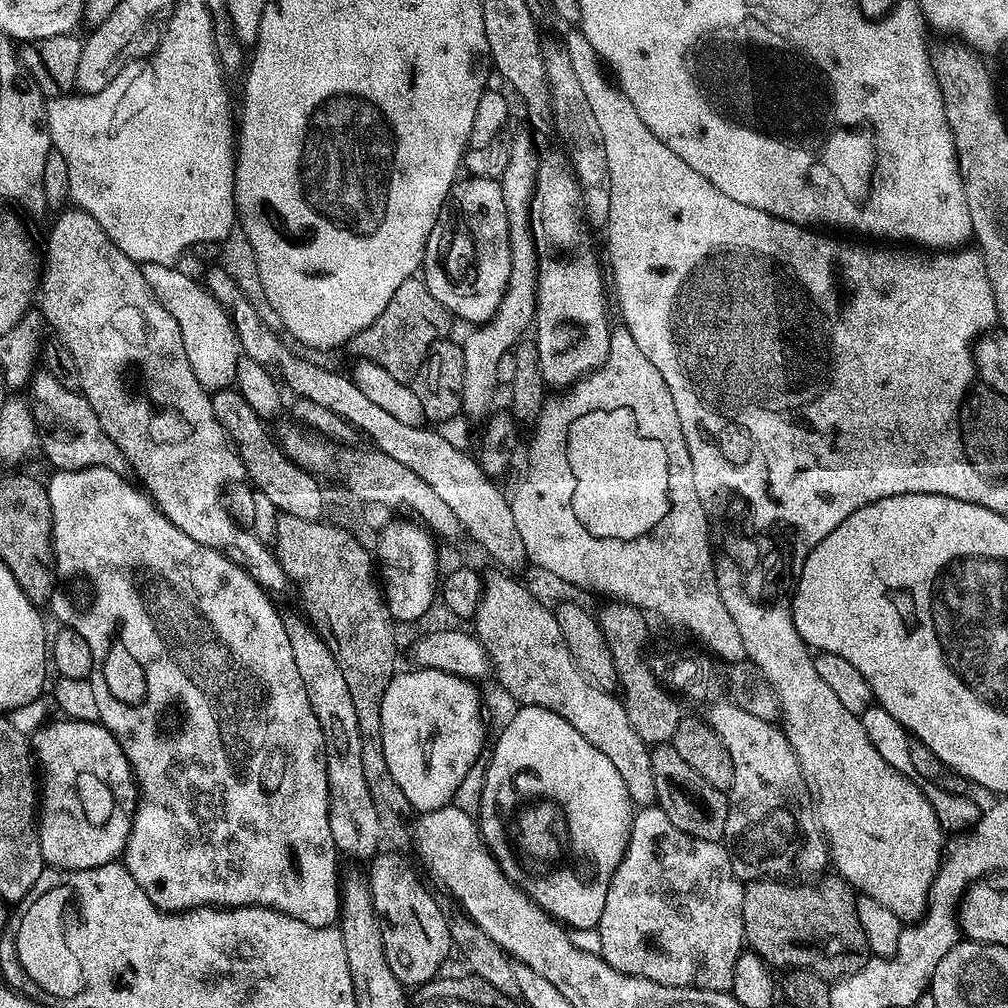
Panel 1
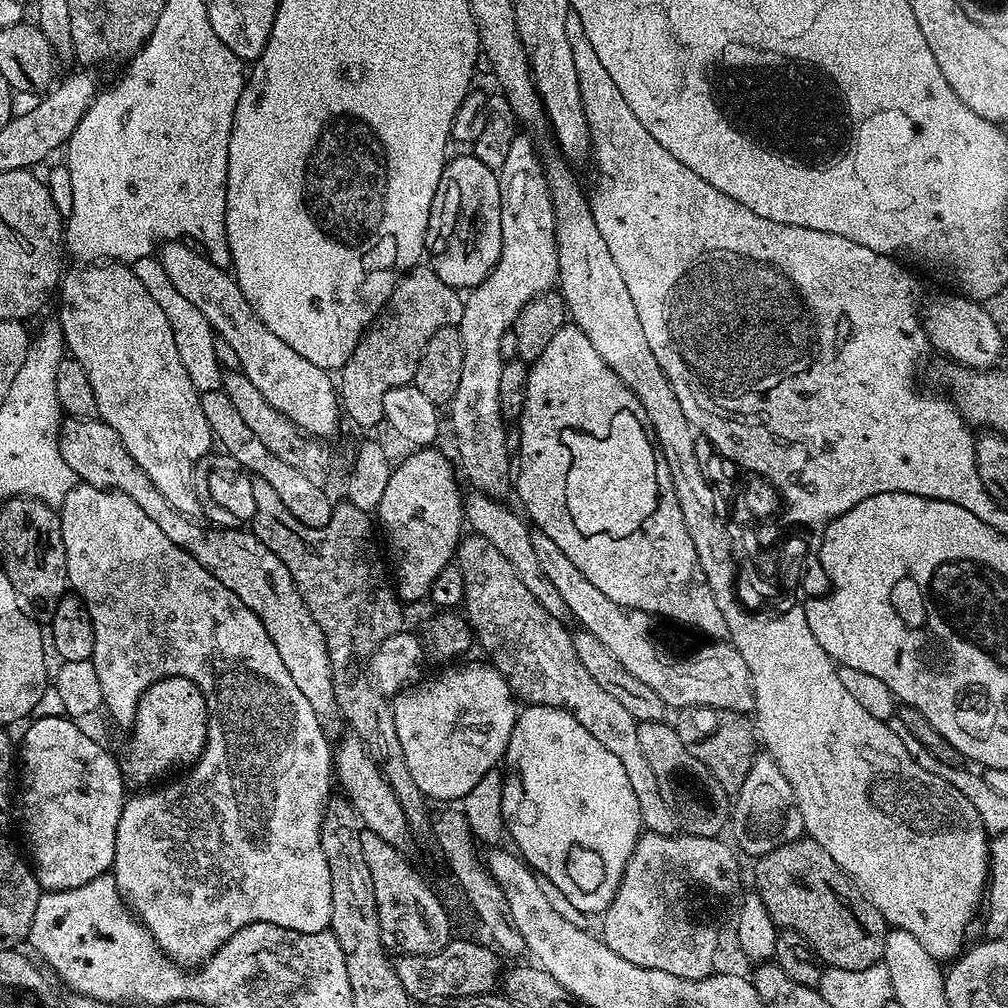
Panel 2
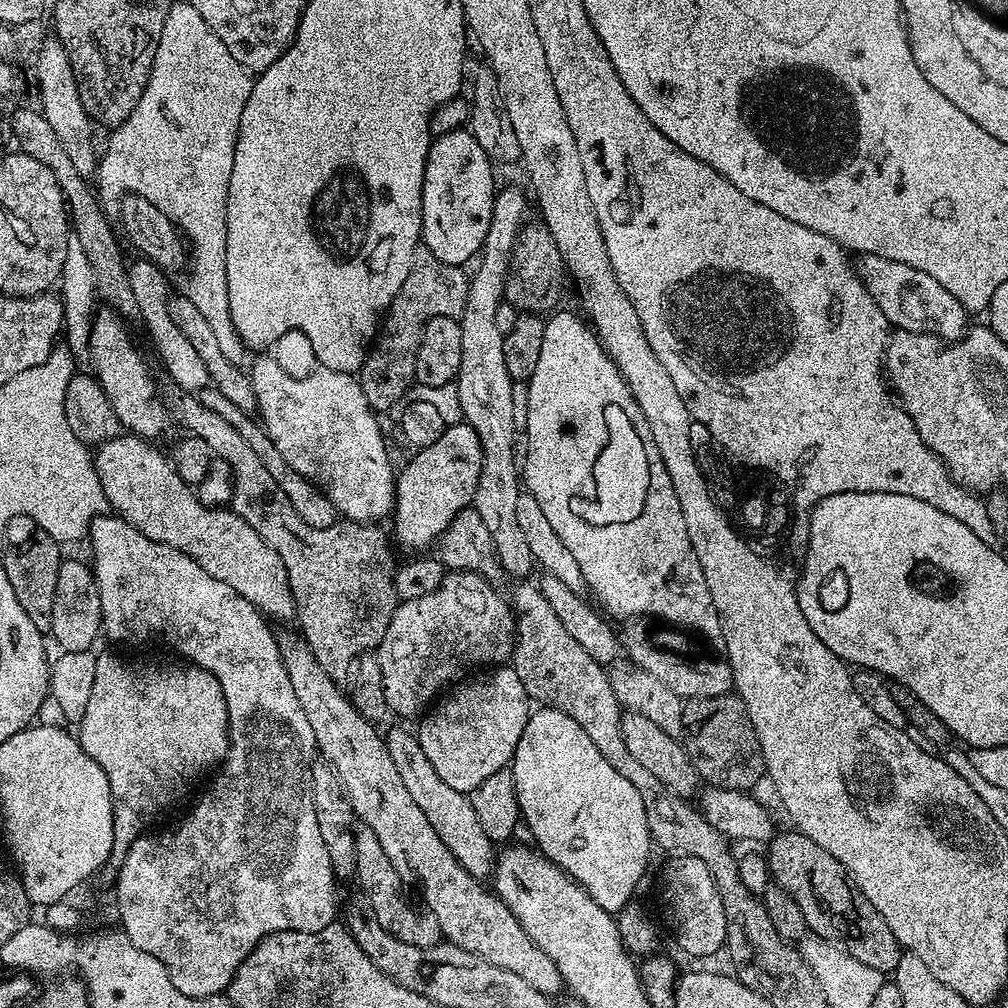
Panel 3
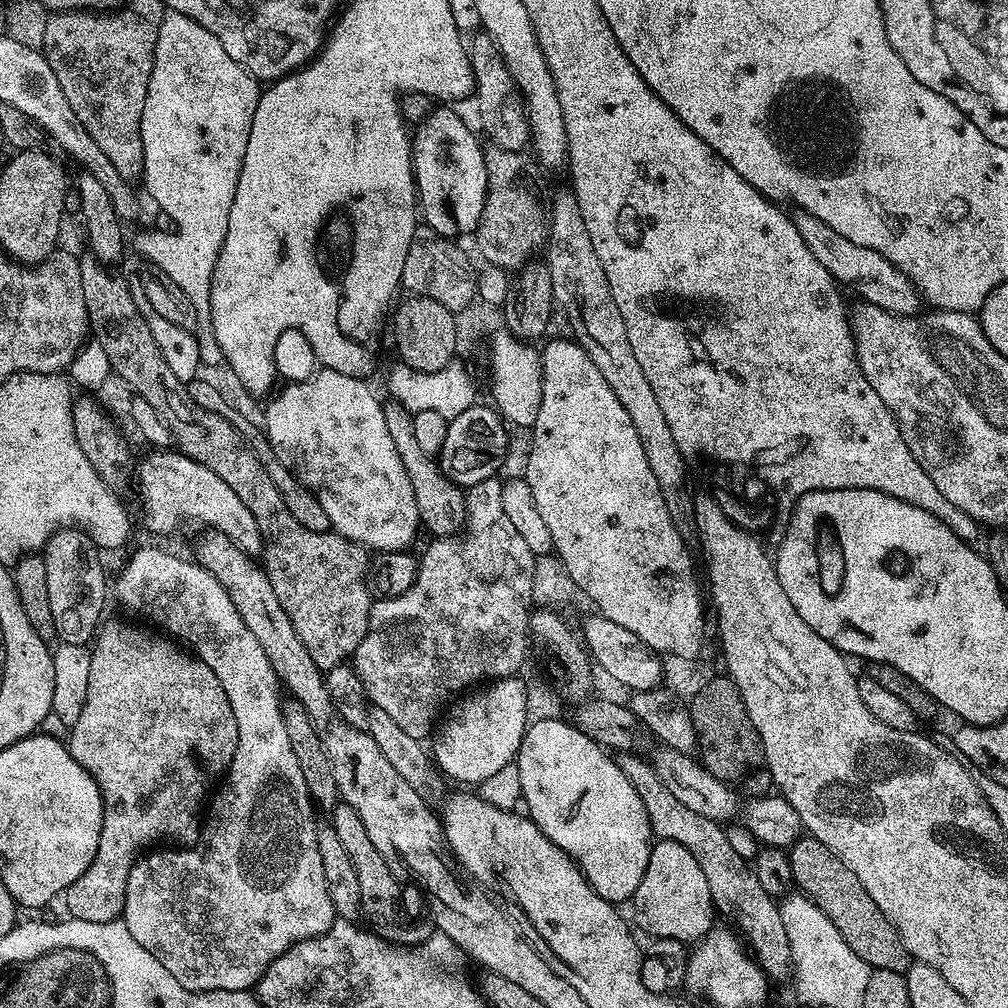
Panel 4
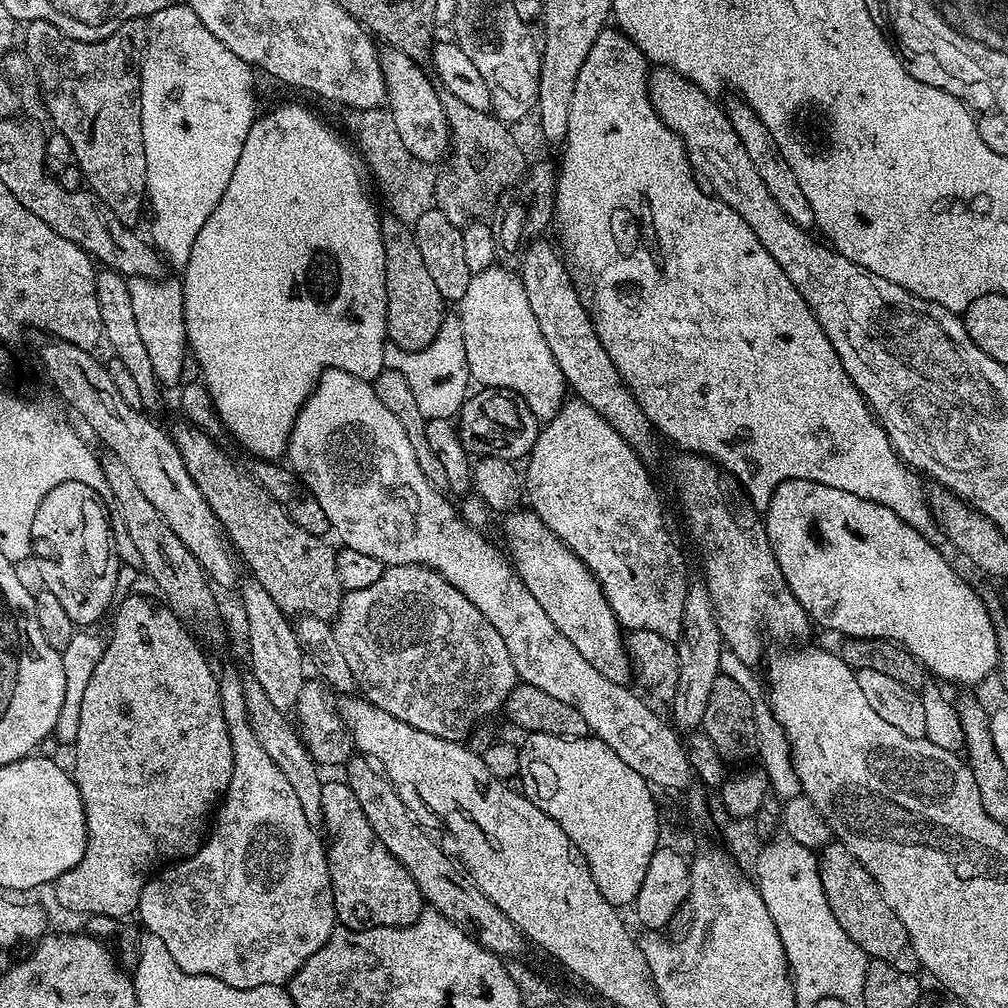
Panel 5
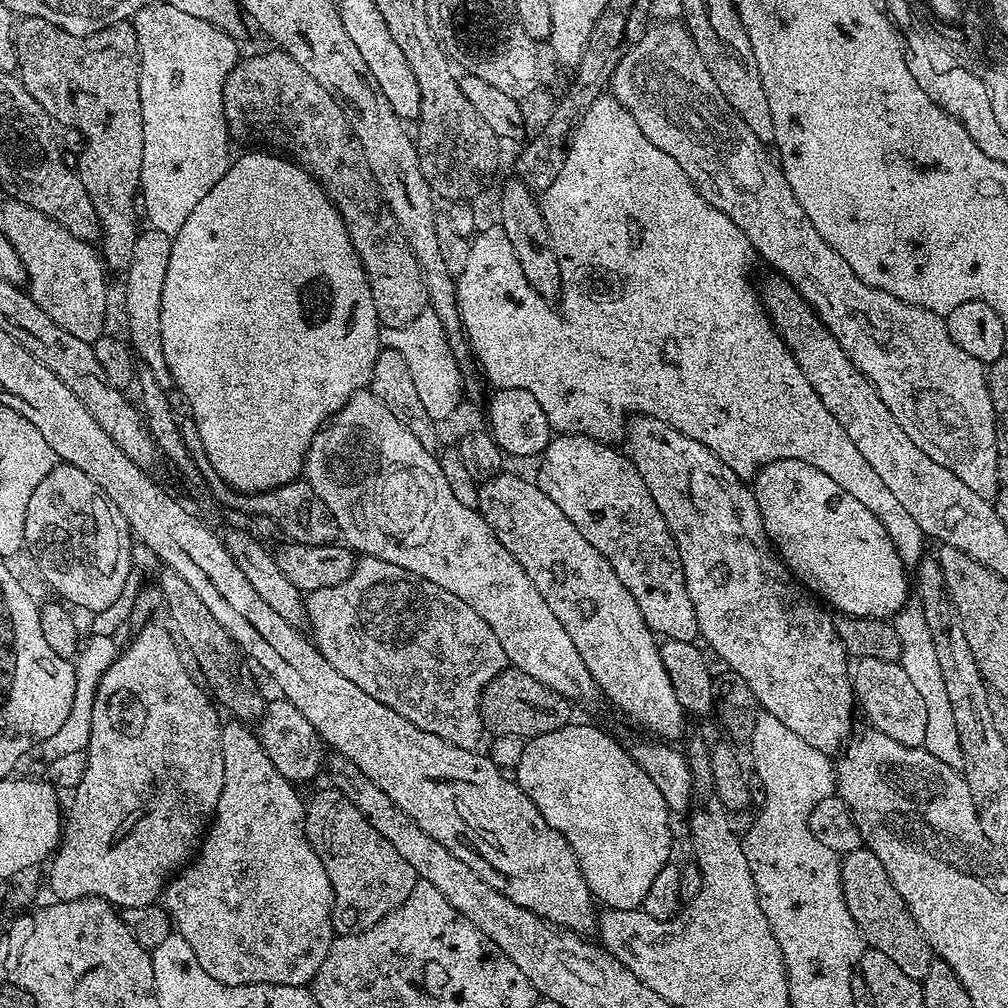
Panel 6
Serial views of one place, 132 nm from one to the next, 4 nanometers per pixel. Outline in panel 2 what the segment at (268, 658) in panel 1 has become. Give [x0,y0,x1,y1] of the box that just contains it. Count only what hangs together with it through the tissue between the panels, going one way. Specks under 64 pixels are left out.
[58,483,334,966]

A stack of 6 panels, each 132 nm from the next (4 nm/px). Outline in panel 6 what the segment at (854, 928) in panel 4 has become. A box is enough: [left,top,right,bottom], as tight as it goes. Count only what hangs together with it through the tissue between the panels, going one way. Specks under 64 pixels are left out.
[840,846,934,982]

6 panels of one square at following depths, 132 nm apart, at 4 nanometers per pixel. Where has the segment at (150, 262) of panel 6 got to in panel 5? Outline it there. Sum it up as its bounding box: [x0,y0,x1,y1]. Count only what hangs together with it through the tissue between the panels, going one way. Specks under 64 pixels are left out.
[128,276,190,389]

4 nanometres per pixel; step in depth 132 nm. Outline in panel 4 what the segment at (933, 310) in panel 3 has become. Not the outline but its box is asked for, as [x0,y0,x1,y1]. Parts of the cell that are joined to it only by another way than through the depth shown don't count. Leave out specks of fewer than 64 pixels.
[791,210,922,316]

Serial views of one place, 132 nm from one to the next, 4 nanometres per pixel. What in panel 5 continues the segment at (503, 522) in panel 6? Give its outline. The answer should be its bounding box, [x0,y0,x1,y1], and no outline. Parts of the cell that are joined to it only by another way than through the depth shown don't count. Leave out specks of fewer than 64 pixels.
[503,510,633,685]

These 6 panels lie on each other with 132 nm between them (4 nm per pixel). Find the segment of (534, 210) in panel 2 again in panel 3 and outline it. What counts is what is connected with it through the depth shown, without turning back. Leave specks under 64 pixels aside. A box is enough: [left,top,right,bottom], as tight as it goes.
[455,186,534,578]

